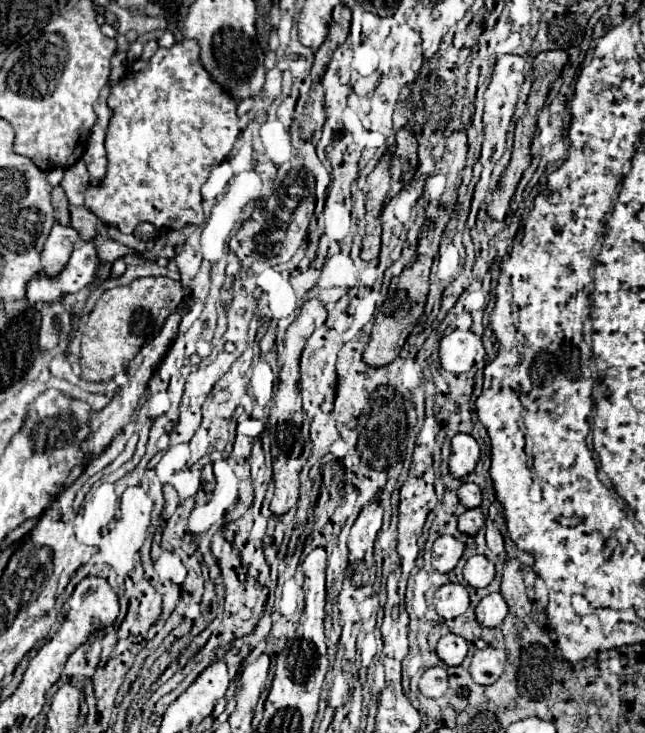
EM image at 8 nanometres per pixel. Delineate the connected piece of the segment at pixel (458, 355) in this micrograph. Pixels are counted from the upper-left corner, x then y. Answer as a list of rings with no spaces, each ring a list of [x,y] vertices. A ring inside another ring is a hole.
[[[451,331],[441,339],[439,359],[441,367],[451,373],[465,373],[479,361],[483,361],[485,349],[481,337],[471,331]]]

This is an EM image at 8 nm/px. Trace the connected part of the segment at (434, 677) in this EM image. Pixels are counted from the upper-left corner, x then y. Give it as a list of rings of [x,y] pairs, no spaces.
[[[431,667],[423,673],[423,677],[419,679],[419,691],[425,697],[433,697],[439,699],[441,695],[445,695],[447,691],[447,671],[445,667]]]

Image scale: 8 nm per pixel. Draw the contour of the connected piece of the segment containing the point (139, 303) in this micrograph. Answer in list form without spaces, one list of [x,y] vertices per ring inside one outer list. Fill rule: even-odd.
[[[169,277],[135,279],[125,287],[109,289],[101,295],[81,337],[81,379],[83,381],[111,381],[125,365],[139,353],[139,349],[153,341],[165,319],[183,301],[183,287]]]

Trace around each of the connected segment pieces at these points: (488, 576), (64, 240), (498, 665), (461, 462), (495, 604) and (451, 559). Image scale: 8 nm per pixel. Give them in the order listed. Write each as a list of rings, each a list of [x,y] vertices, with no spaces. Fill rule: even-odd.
[[[473,555],[463,567],[463,577],[471,587],[487,587],[495,577],[495,567],[485,555]]]
[[[59,223],[53,225],[45,249],[41,253],[41,265],[45,269],[45,275],[57,277],[65,269],[77,241],[79,235],[73,227],[63,227]]]
[[[487,647],[473,655],[469,671],[475,683],[491,685],[501,677],[503,667],[505,667],[505,651],[497,647]]]
[[[459,433],[451,439],[451,455],[449,455],[449,473],[455,479],[467,477],[477,461],[479,461],[479,445],[471,435]]]
[[[491,593],[479,601],[475,615],[481,627],[497,627],[507,615],[507,603],[501,593]]]
[[[451,535],[437,537],[433,543],[433,567],[439,573],[449,573],[463,555],[463,543]]]

